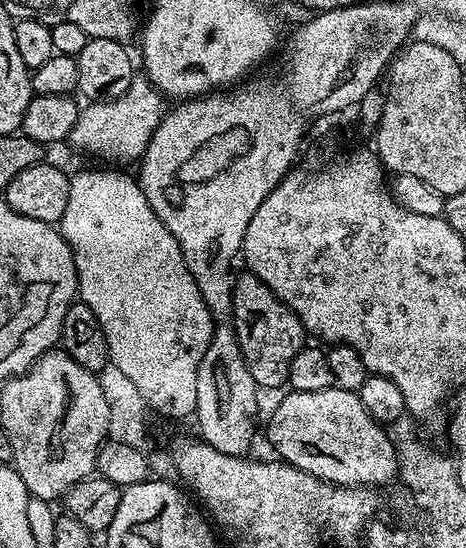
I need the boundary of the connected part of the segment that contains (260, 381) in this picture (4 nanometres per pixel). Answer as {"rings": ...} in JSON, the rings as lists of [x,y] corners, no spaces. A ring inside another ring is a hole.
{"rings":[[[251,273],[237,274],[236,284],[232,290],[232,321],[236,329],[236,336],[244,354],[246,365],[250,369],[250,377],[254,377],[257,388],[284,387],[288,382],[290,361],[298,357],[298,353],[306,346],[306,332],[300,324],[300,318],[278,298],[274,292],[256,275]]]}

